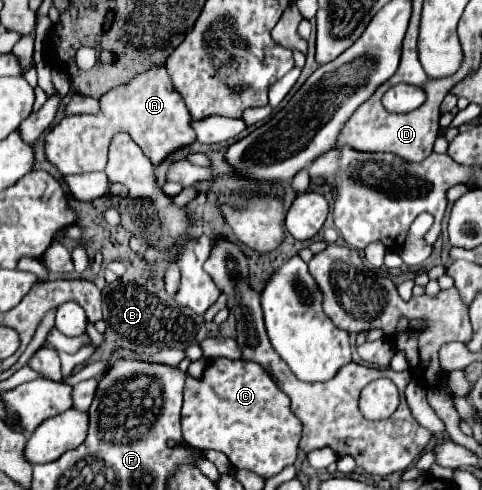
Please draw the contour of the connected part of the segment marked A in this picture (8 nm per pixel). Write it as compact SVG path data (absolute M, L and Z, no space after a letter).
M155 66L133 78L129 84L109 90L99 98L99 104L101 108L97 114L65 116L45 134L45 156L61 174L105 170L109 144L119 132L127 132L153 166L159 166L165 158L169 158L169 154L197 140L195 130L191 128L191 114L183 98L173 90L165 68Z

